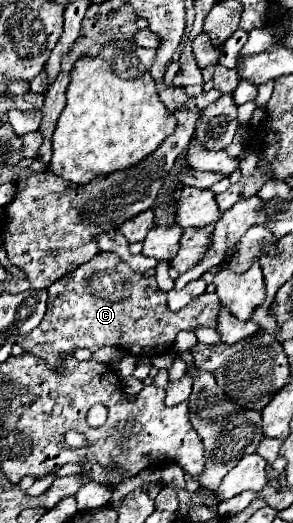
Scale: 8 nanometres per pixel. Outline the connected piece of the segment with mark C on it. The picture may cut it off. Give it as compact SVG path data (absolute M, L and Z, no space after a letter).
M100 252L92 262L78 266L74 272L56 280L48 288L46 314L42 322L30 334L18 336L16 342L24 348L24 352L40 356L52 368L58 366L60 354L72 354L76 348L88 348L94 352L102 346L116 346L116 348L124 348L128 354L138 358L156 358L170 350L180 330L194 330L198 326L214 328L218 306L220 300L216 294L202 294L200 298L188 302L188 306L184 306L182 310L170 312L166 306L166 292L158 290L156 278L144 278L140 272L134 272L114 252Z

